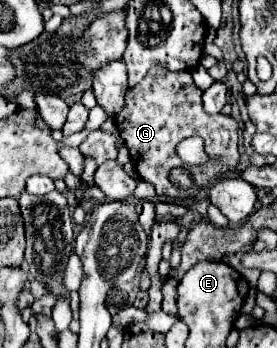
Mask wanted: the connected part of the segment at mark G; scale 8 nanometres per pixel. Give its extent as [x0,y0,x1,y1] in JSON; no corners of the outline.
[115,64,239,202]

